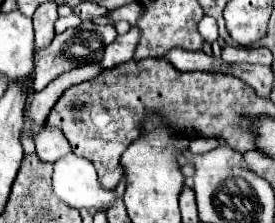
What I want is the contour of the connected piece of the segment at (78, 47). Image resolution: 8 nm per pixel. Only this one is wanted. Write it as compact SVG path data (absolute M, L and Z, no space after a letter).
M81 23L77 29L67 29L59 35L55 35L55 39L51 41L49 47L45 49L37 49L35 51L35 77L33 77L33 87L35 91L45 89L53 79L57 79L59 75L75 69L75 67L83 67L87 63L95 63L103 57L103 51L109 43L113 43L117 37L117 31L113 25L99 25L99 23Z

